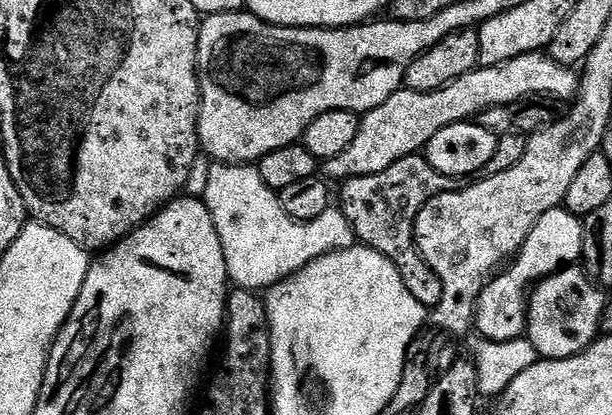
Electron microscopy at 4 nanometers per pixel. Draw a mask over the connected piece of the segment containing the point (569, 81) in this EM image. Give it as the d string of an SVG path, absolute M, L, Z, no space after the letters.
M539 52L507 59L507 63L481 65L455 79L455 83L447 83L447 87L439 91L420 93L402 87L395 95L391 95L391 99L379 103L379 107L361 117L359 132L354 142L348 145L347 151L324 162L324 176L330 182L340 183L352 177L387 171L391 163L399 163L399 159L420 154L427 142L443 131L443 127L476 119L491 107L515 105L530 99L558 97L564 103L569 103L577 95L578 84L578 74L570 66L555 63L552 57Z

